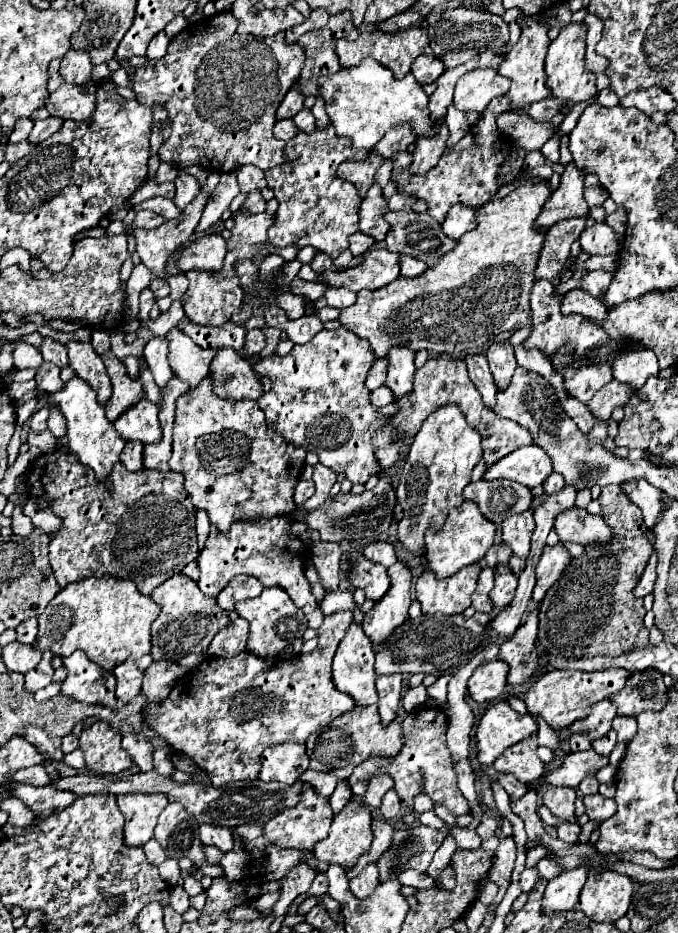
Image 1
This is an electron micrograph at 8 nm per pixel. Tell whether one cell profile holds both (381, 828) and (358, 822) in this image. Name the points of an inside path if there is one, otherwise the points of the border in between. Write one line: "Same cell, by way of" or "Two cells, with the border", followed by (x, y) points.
Two cells, with the border (346, 871), (354, 868), (361, 860), (361, 857), (364, 857), (370, 851), (373, 842), (371, 821), (375, 815)

